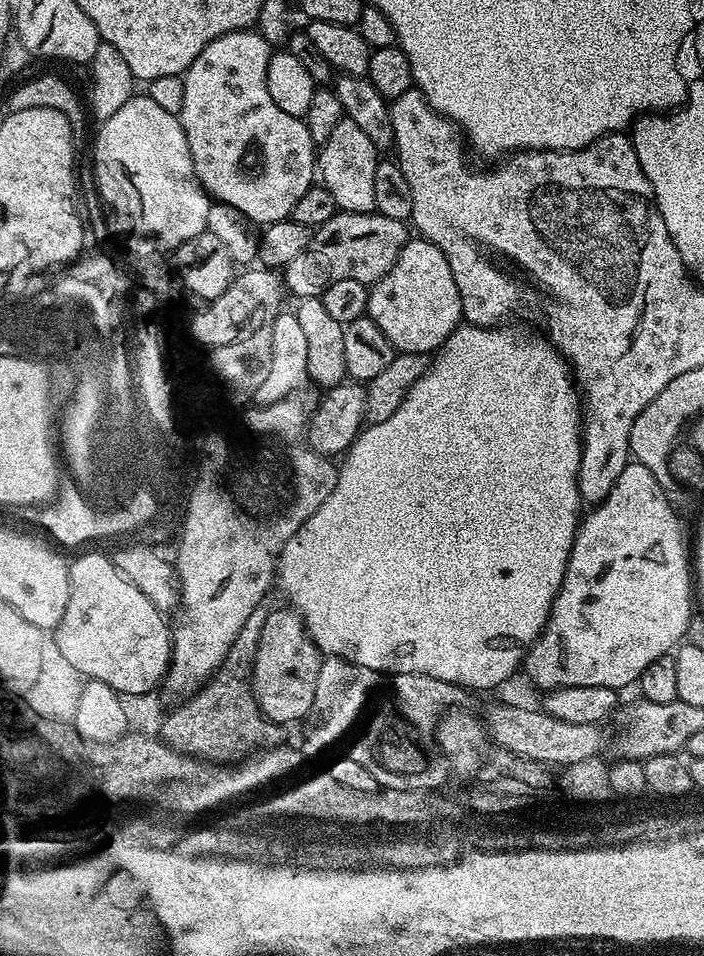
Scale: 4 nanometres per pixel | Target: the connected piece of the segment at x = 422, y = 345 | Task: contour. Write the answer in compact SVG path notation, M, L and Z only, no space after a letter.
M409 238L402 246L394 266L375 284L368 289L368 310L366 315L373 320L386 334L393 349L397 353L409 352L410 354L435 353L450 338L454 329L460 327L464 311L462 310L462 298L458 294L458 286L454 283L454 274L450 270L450 262L446 262L446 254L434 246L434 242L423 238Z

